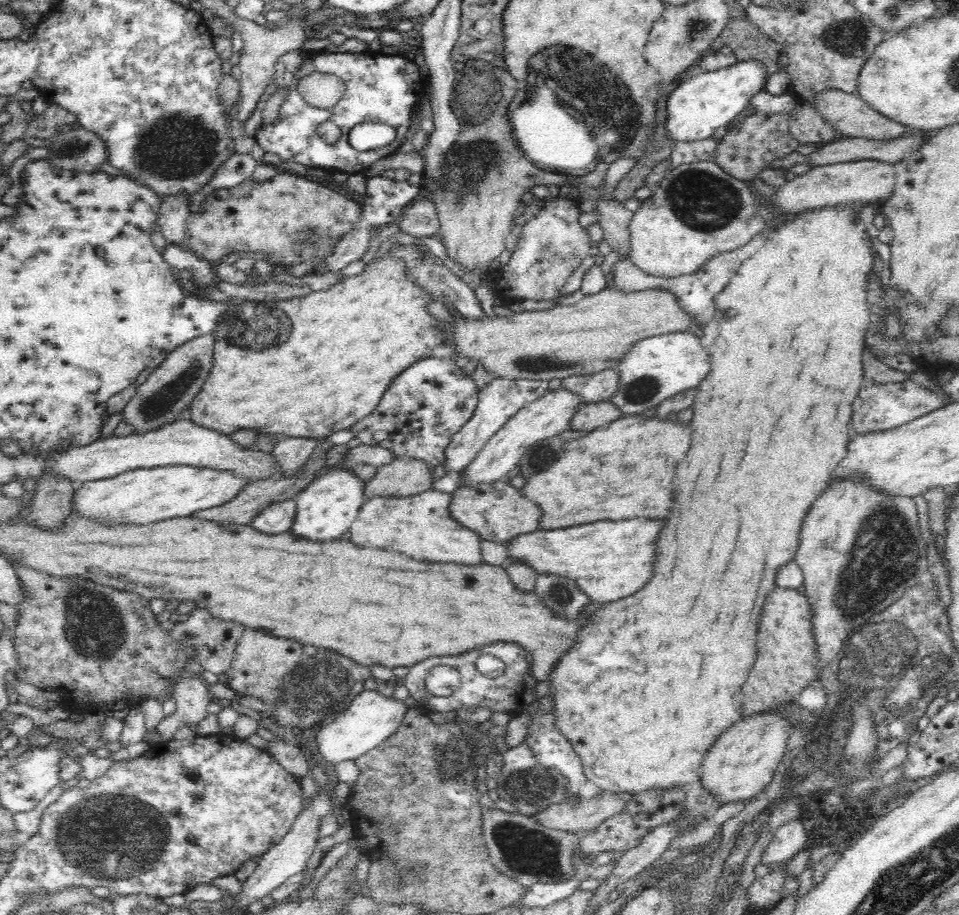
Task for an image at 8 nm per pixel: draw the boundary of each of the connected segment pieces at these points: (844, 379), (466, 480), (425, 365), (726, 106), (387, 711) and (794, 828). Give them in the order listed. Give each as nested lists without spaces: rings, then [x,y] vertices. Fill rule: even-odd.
[[[837,204],[817,209],[805,209],[792,214],[791,218],[777,229],[766,234],[766,242],[737,268],[736,278],[716,296],[716,312],[704,327],[704,336],[700,338],[702,346],[710,350],[712,370],[698,386],[698,396],[694,401],[694,418],[692,418],[692,446],[678,464],[678,472],[674,478],[676,506],[670,512],[668,524],[662,530],[658,540],[658,562],[654,568],[654,576],[646,588],[628,596],[626,600],[614,604],[603,605],[596,614],[584,624],[580,638],[574,642],[570,652],[558,660],[556,668],[548,678],[552,678],[552,696],[556,706],[556,724],[562,735],[572,742],[574,751],[581,758],[587,781],[597,785],[604,791],[612,793],[627,792],[631,795],[649,792],[653,789],[684,789],[687,785],[698,783],[702,773],[702,765],[707,752],[714,741],[731,724],[738,722],[742,715],[742,685],[756,660],[756,632],[758,632],[758,616],[762,614],[762,606],[766,602],[766,594],[774,590],[776,584],[776,568],[792,561],[800,542],[800,526],[804,516],[814,504],[814,500],[828,488],[830,470],[842,456],[846,456],[848,444],[848,420],[852,418],[852,402],[858,396],[860,380],[864,374],[862,366],[862,350],[864,338],[870,324],[870,312],[866,302],[866,286],[868,274],[874,264],[872,244],[866,233],[866,226],[858,222],[858,209],[855,204]],[[632,656],[638,660],[636,676],[616,676],[616,666],[632,664],[624,660]]]
[[[560,387],[556,390],[548,390],[542,398],[527,404],[521,408],[514,416],[511,416],[492,438],[486,442],[478,456],[470,461],[470,464],[463,468],[463,477],[459,482],[462,486],[472,486],[475,484],[490,484],[503,480],[504,477],[514,470],[527,451],[536,443],[553,438],[572,426],[572,418],[578,407],[584,402],[577,394]]]
[[[452,357],[424,358],[394,377],[378,406],[349,430],[362,445],[381,446],[391,450],[396,459],[402,456],[416,458],[435,467],[443,464],[452,436],[473,415],[479,390],[471,376],[458,368]],[[378,431],[388,432],[388,438],[382,442],[374,440]]]
[[[744,60],[720,70],[704,72],[678,83],[667,93],[665,102],[667,138],[673,142],[704,140],[717,128],[728,123],[744,110],[758,92],[766,91],[766,67],[757,60]]]
[[[378,691],[359,692],[343,713],[320,725],[315,736],[320,758],[325,762],[338,764],[344,760],[355,760],[381,745],[398,730],[403,716],[410,710],[404,701],[393,697],[384,697]]]
[[[804,818],[788,822],[778,828],[770,846],[762,854],[769,868],[777,867],[782,862],[790,862],[796,854],[806,849],[806,841],[809,838],[803,822]]]

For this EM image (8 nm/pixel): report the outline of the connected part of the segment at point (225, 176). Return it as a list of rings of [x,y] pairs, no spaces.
[[[234,153],[214,172],[208,182],[208,188],[232,188],[252,177],[257,165],[257,155]]]

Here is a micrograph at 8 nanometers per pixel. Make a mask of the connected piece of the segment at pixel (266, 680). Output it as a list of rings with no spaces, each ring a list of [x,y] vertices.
[[[245,628],[236,647],[230,670],[226,670],[228,685],[234,691],[262,700],[271,710],[281,693],[282,680],[304,658],[302,644],[296,640],[277,637],[253,628]]]

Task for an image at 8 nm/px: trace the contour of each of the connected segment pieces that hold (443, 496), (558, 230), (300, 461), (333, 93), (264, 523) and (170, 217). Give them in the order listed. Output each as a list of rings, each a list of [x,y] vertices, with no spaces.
[[[431,488],[412,496],[372,496],[360,508],[350,526],[352,542],[362,548],[384,548],[402,552],[414,560],[480,564],[480,536],[450,514],[452,493]]]
[[[544,198],[539,214],[524,224],[509,261],[501,269],[504,282],[498,284],[498,290],[502,298],[515,302],[550,301],[560,295],[574,270],[591,254],[593,243],[587,229],[580,226],[580,214],[581,210],[572,199]]]
[[[279,436],[272,455],[285,474],[291,474],[298,466],[306,464],[314,452],[318,440],[314,438]]]
[[[312,72],[297,84],[304,101],[314,108],[332,108],[346,92],[345,81],[328,72]]]
[[[295,498],[271,504],[261,510],[251,525],[262,534],[280,534],[292,526],[296,516]]]
[[[164,196],[157,214],[156,222],[160,233],[172,245],[182,245],[186,232],[186,224],[191,212],[188,197]]]

